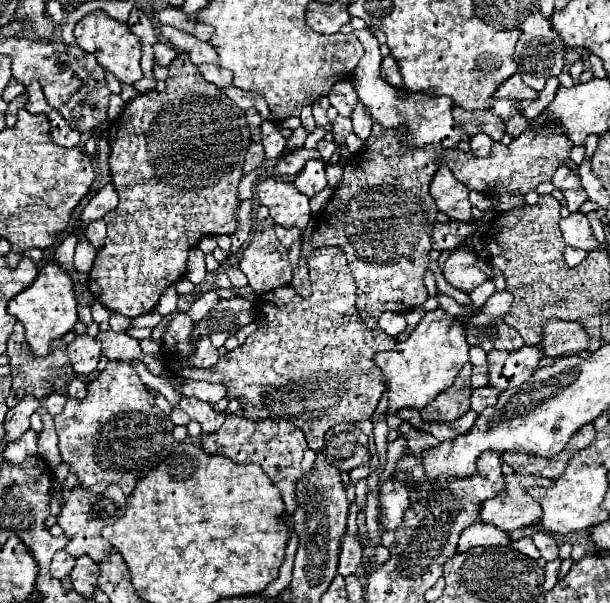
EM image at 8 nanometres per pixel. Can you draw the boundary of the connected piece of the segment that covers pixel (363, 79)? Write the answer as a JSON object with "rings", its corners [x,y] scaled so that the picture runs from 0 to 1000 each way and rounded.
{"rings":[[[607,46],[584,50],[580,60],[597,76],[597,93],[593,93],[593,100],[587,103],[587,109],[577,123],[577,139],[584,146],[587,166],[600,179],[607,179],[613,202],[620,202],[630,212],[643,212],[656,222],[659,245],[666,245],[666,249],[692,245],[698,239],[721,239],[725,245],[744,245],[751,235],[770,232],[770,226],[764,226],[764,219],[744,202],[741,166],[734,159],[705,159],[705,156],[695,156],[695,153],[666,153],[662,156],[656,146],[630,136],[623,129],[626,90],[623,90],[620,66],[610,60]]]}

